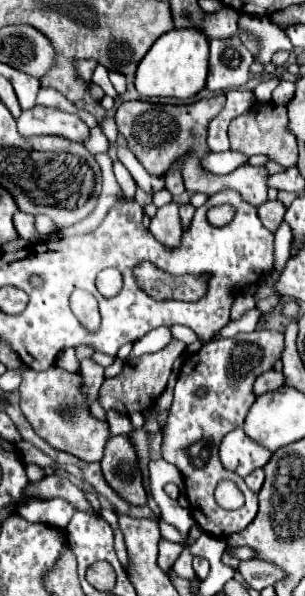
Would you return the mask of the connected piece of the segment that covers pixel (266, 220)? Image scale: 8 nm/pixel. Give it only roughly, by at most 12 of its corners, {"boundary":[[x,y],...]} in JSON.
{"boundary":[[278,200],[258,206],[262,224],[272,232],[280,226],[286,208]]}

